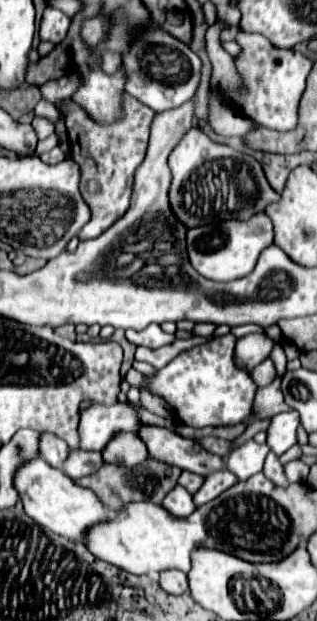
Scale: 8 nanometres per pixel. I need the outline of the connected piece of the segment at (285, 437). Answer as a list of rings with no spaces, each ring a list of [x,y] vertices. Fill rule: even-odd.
[[[295,410],[281,412],[271,418],[271,426],[267,430],[267,444],[277,456],[281,456],[283,452],[287,452],[291,446],[297,444],[299,424],[301,420]]]

